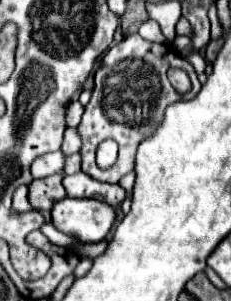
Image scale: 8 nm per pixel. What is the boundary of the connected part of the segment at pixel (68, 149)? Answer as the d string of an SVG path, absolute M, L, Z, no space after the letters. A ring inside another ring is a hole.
M67 127L64 132L64 138L61 150L69 156L73 153L79 152L82 146L81 138L77 128Z

